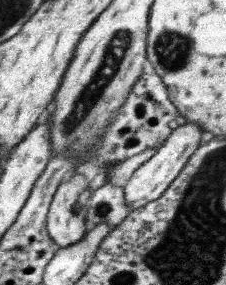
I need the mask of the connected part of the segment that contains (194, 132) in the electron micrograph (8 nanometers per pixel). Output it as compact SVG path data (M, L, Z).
M190 122L176 128L167 138L165 144L157 150L155 155L133 172L132 177L124 185L126 203L132 207L132 210L136 210L160 198L172 186L172 182L178 178L180 172L184 170L190 158L192 158L200 147L203 131L202 127L198 127L196 124Z

